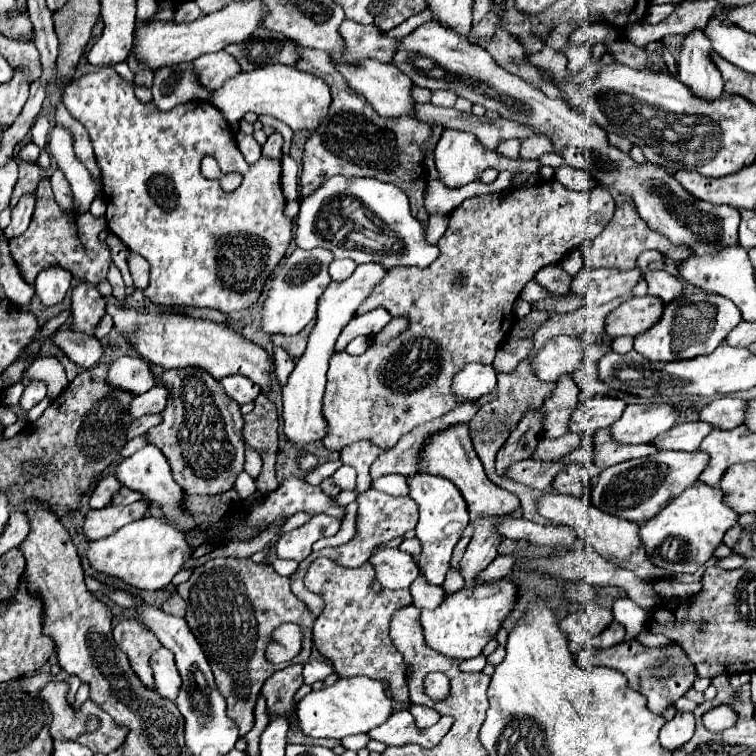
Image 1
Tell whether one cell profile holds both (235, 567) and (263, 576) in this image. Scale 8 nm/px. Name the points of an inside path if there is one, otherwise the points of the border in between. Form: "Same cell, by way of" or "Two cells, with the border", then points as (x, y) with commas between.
Same cell, by way of (247, 575)

